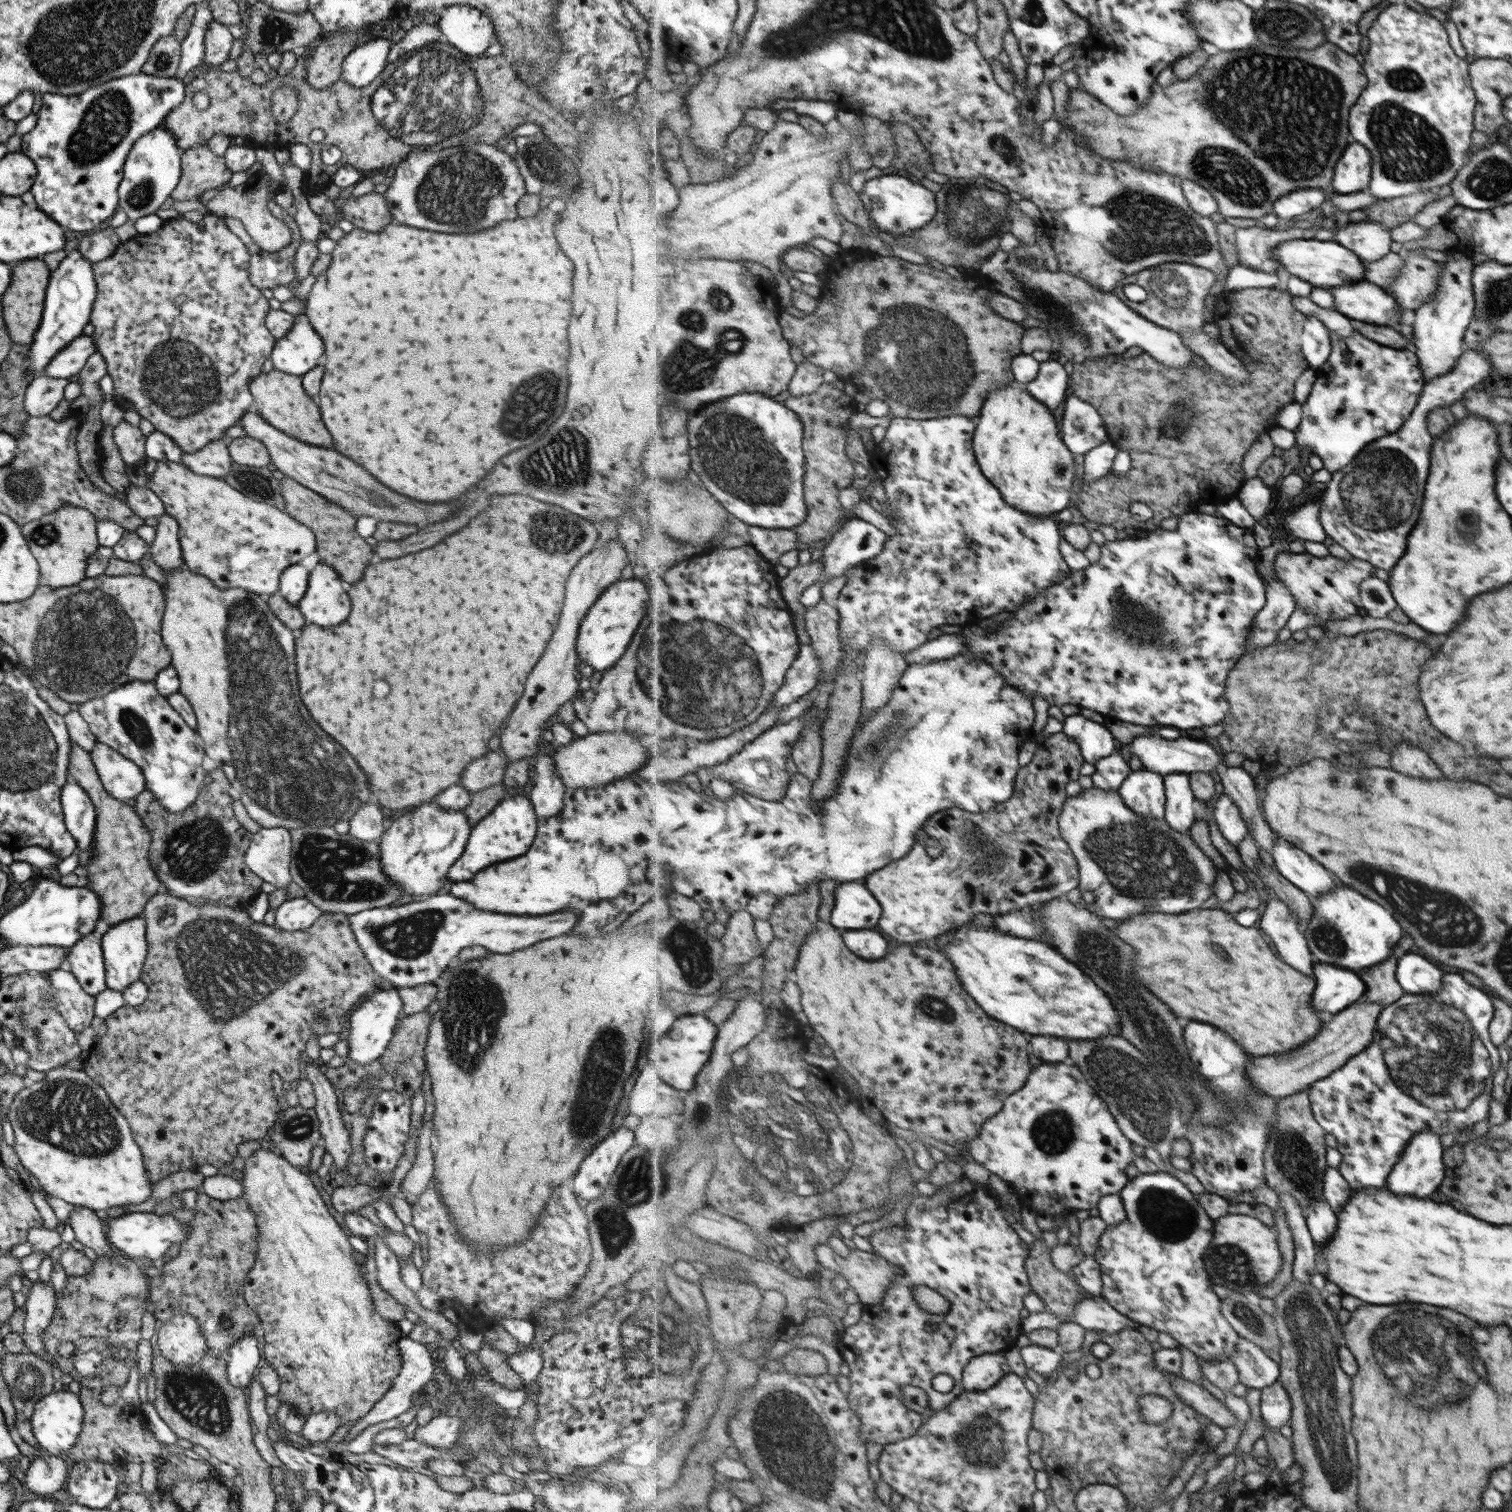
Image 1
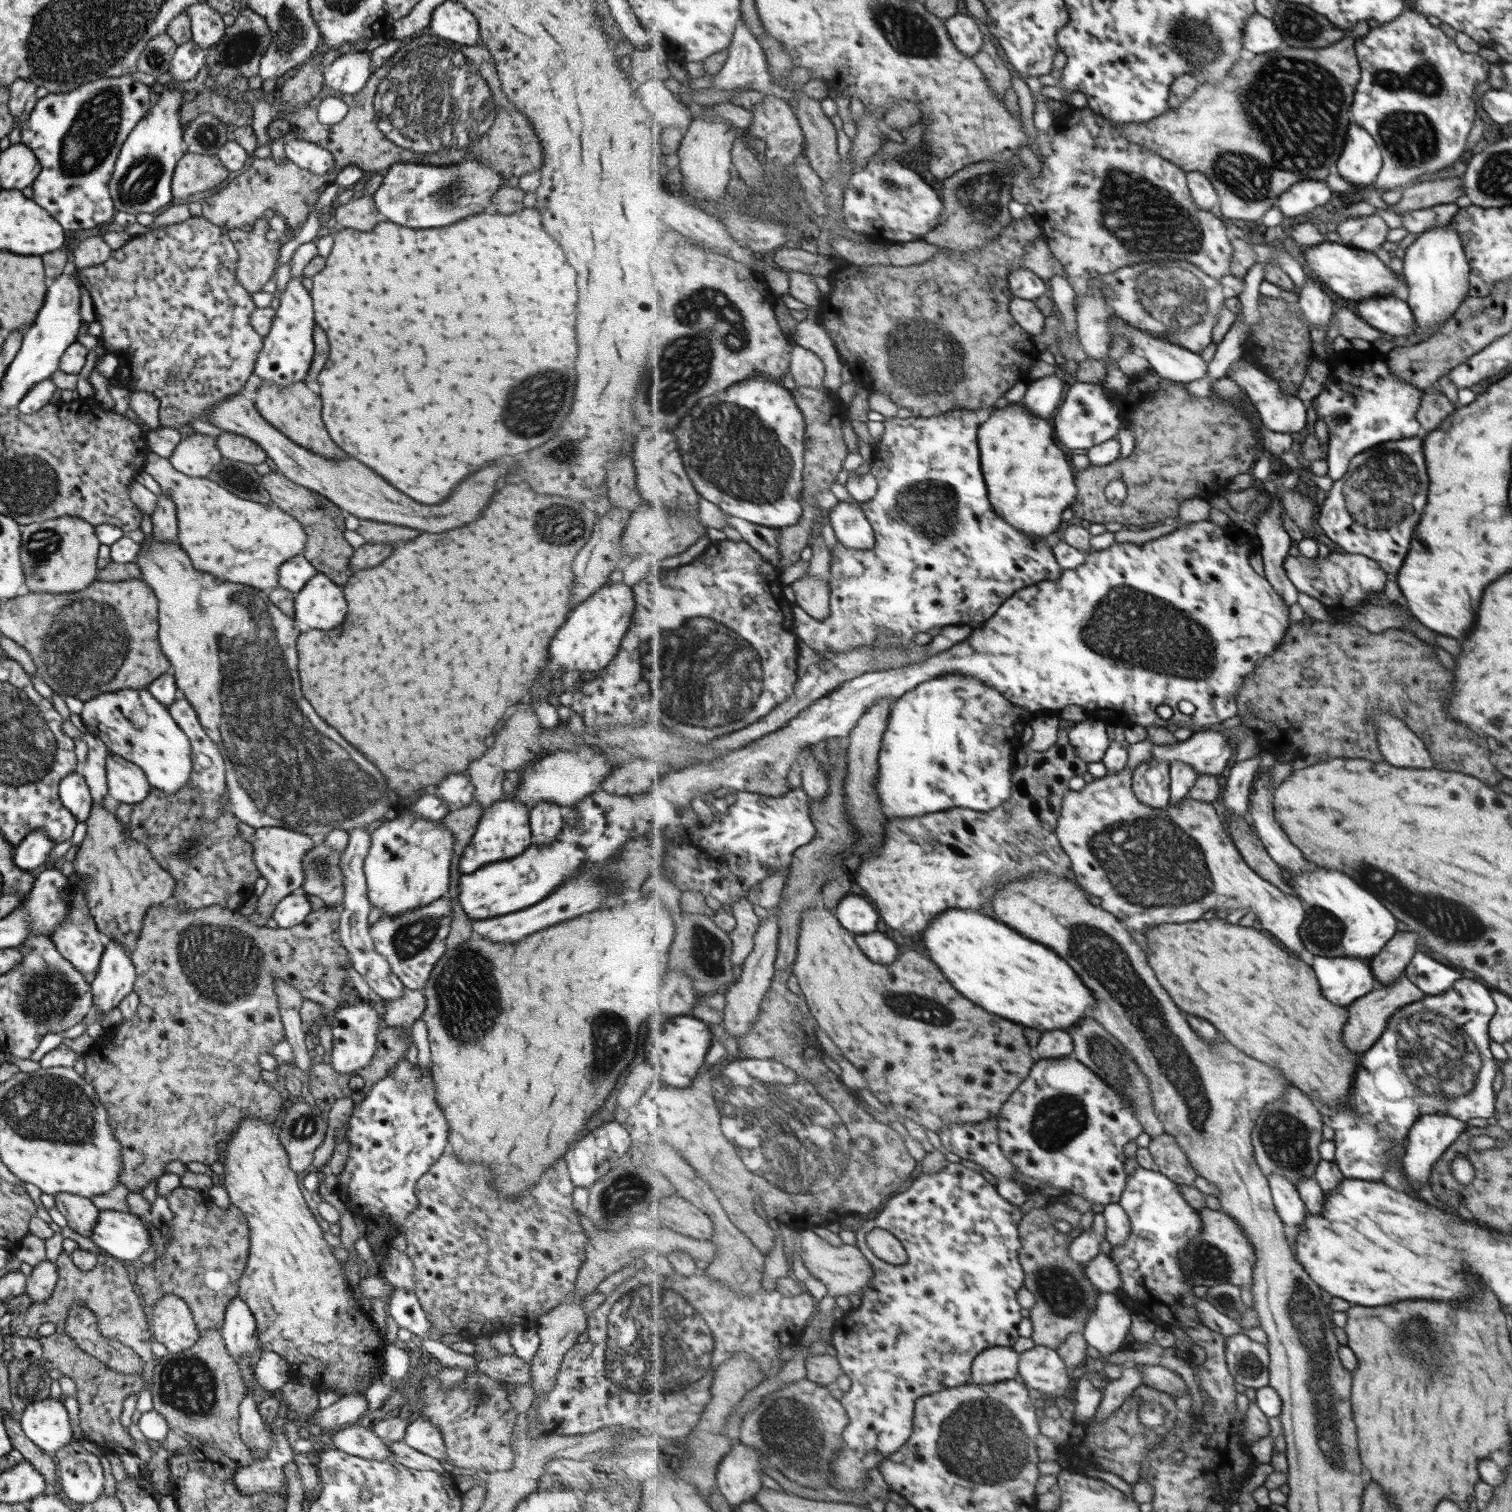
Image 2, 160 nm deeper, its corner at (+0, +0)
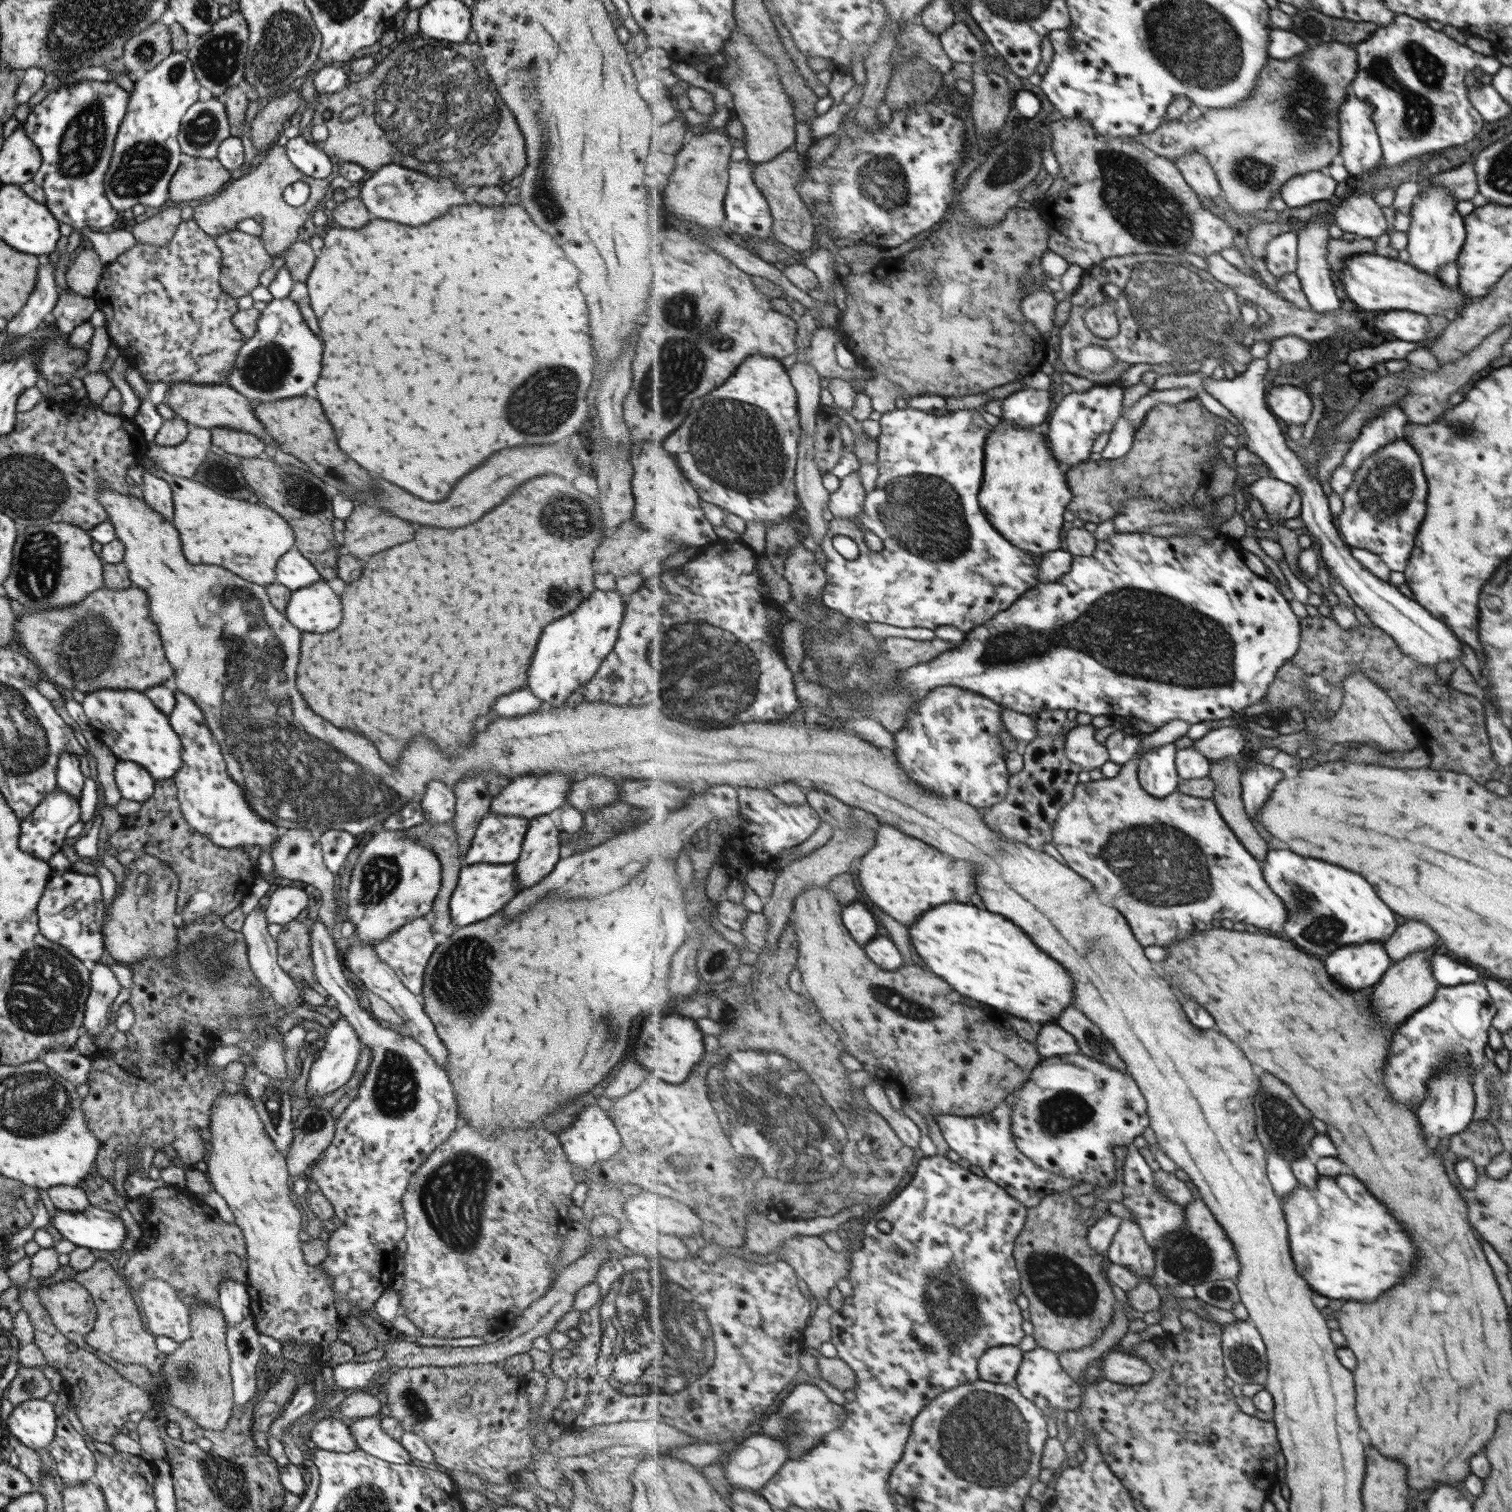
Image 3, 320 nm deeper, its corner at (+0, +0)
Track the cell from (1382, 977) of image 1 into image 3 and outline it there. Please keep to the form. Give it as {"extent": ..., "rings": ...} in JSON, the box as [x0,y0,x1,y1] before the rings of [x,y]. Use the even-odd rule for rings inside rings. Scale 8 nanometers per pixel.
{"extent":[1384,919,1439,961],"rings":[[[1406,919],[1384,944],[1389,957],[1399,961],[1412,953],[1437,945],[1438,940],[1439,934],[1424,922]]]}

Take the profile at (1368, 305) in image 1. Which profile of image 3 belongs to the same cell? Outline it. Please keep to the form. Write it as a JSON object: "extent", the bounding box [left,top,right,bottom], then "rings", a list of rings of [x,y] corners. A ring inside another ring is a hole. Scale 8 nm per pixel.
{"extent":[1376,311,1430,343],"rings":[[[1380,311],[1376,317],[1376,327],[1398,340],[1416,343],[1426,339],[1430,322],[1426,316],[1416,312]]]}

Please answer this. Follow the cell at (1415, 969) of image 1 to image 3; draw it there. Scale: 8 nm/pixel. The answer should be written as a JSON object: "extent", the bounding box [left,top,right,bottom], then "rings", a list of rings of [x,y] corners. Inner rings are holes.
{"extent":[1429,951,1482,987],"rings":[[[1442,951],[1433,954],[1429,959],[1431,960],[1433,975],[1439,982],[1439,986],[1449,987],[1468,984],[1480,981],[1482,978],[1474,966],[1458,963]]]}

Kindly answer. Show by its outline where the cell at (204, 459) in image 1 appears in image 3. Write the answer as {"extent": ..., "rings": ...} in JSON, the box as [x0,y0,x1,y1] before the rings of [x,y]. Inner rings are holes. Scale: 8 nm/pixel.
{"extent":[147,426,211,479],"rings":[[[191,426],[186,440],[178,446],[160,446],[149,443],[147,456],[164,472],[192,479],[200,464],[210,453],[211,432],[206,428]]]}

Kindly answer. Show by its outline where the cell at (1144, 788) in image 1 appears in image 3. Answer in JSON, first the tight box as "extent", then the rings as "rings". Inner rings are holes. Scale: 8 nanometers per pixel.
{"extent":[1139,743,1182,799],"rings":[[[1176,743],[1152,748],[1142,756],[1139,778],[1143,788],[1161,799],[1179,791],[1182,777],[1179,774],[1179,752]]]}

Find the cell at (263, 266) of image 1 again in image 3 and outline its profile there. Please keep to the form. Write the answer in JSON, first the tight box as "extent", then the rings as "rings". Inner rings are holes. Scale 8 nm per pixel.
{"extent":[215,230,273,299],"rings":[[[231,230],[215,237],[216,246],[222,255],[222,269],[220,269],[220,286],[224,293],[234,299],[250,296],[251,292],[260,285],[261,274],[273,265],[273,257],[264,248],[260,236]]]}

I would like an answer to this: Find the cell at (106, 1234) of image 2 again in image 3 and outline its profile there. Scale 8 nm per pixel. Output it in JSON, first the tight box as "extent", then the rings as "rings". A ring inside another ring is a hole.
{"extent":[50,1205,127,1252],"rings":[[[90,1205],[80,1212],[66,1212],[56,1209],[50,1226],[56,1228],[63,1240],[76,1247],[90,1248],[93,1252],[122,1252],[127,1230],[113,1212]]]}

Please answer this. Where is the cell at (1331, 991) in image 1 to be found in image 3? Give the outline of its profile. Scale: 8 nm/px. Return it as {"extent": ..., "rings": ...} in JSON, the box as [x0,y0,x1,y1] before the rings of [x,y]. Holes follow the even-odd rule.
{"extent":[1326,941,1390,992],"rings":[[[1370,941],[1362,944],[1340,947],[1340,952],[1332,952],[1326,958],[1332,976],[1340,984],[1348,984],[1356,992],[1374,986],[1383,978],[1384,972],[1390,970],[1390,957],[1384,941]]]}

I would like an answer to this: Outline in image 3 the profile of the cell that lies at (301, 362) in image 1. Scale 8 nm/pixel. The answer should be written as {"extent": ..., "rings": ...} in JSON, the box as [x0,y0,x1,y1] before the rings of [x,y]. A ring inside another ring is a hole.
{"extent":[225,297,322,402],"rings":[[[288,297],[272,299],[260,313],[257,322],[257,333],[254,333],[249,339],[246,338],[240,347],[233,364],[236,369],[229,372],[225,384],[246,397],[249,402],[274,402],[306,394],[306,390],[312,388],[320,376],[322,342],[314,336],[314,332],[304,322],[297,303]]]}

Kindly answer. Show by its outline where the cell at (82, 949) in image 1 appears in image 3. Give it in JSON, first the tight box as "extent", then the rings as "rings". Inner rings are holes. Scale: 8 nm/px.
{"extent":[37,870,105,965],"rings":[[[74,870],[51,871],[42,898],[37,906],[40,932],[52,942],[63,946],[82,962],[93,965],[104,954],[105,944],[101,926],[103,926],[104,903],[102,887],[96,874],[84,875]]]}

